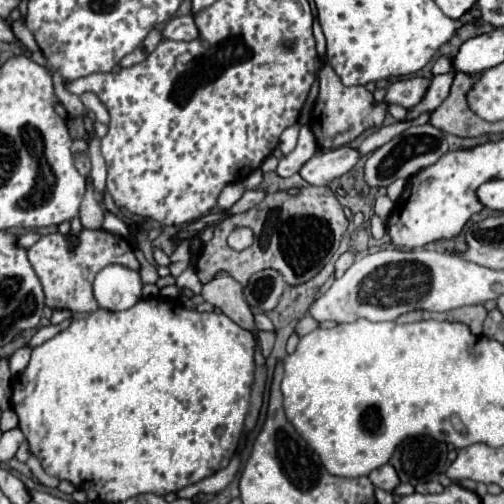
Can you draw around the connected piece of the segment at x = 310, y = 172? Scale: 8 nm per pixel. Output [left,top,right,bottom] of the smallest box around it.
[299,146,359,186]

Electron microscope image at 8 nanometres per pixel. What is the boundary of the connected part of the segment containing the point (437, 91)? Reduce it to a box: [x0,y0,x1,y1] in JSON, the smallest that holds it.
[403,72,455,120]

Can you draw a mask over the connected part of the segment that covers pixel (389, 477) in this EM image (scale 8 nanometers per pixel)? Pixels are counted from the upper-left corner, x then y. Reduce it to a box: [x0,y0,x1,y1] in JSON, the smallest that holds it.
[369,464,399,492]

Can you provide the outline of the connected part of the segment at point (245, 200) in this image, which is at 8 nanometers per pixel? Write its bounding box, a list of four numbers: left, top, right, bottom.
[229,190,267,214]

